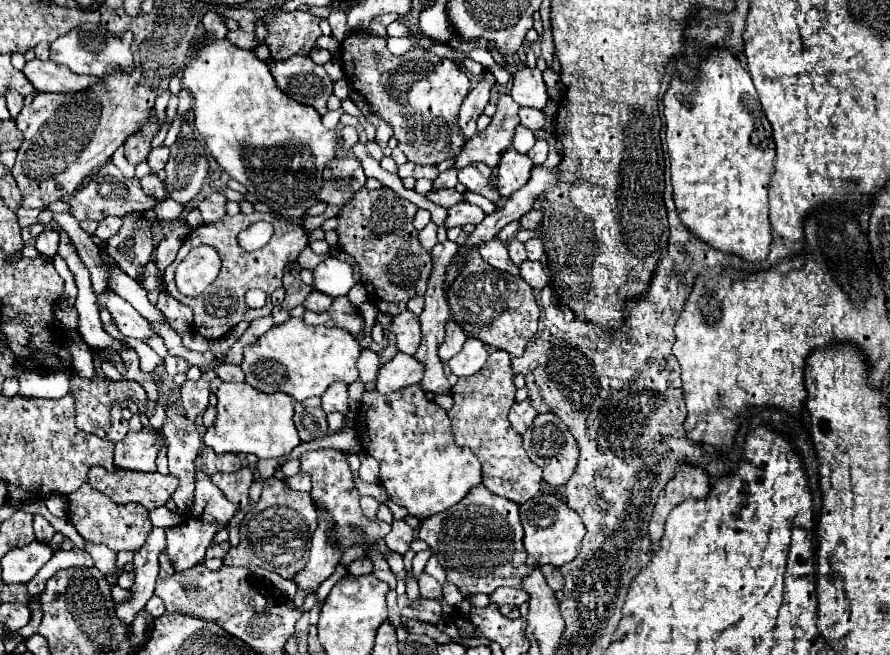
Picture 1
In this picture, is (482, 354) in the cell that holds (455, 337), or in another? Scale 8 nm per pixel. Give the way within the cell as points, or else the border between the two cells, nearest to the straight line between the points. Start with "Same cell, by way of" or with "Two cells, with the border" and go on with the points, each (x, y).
Two cells, with the border (448, 362), (450, 361), (450, 359), (452, 359), (452, 357), (454, 357), (454, 355), (457, 355), (462, 350), (462, 347), (464, 346), (467, 337)

